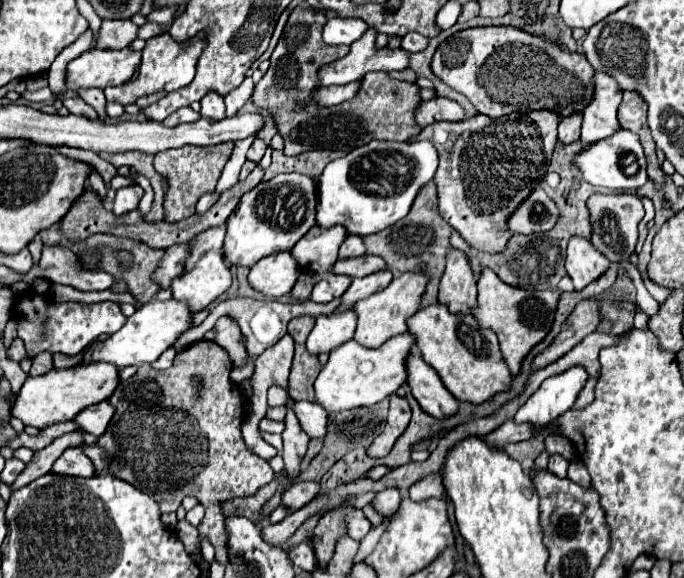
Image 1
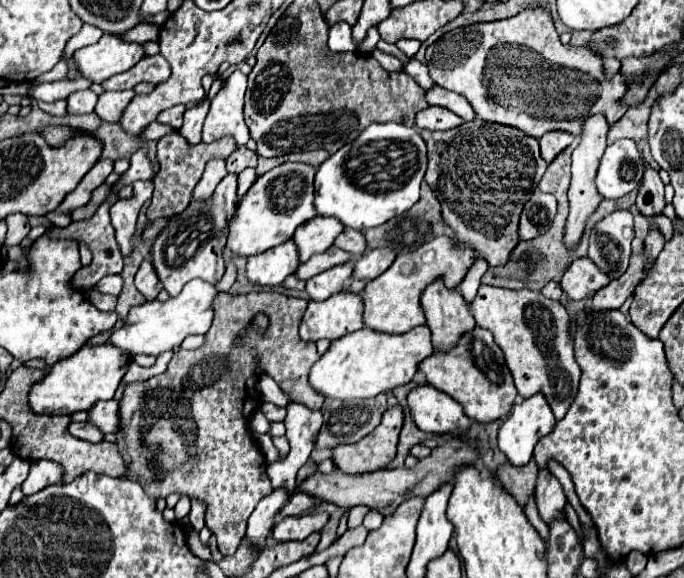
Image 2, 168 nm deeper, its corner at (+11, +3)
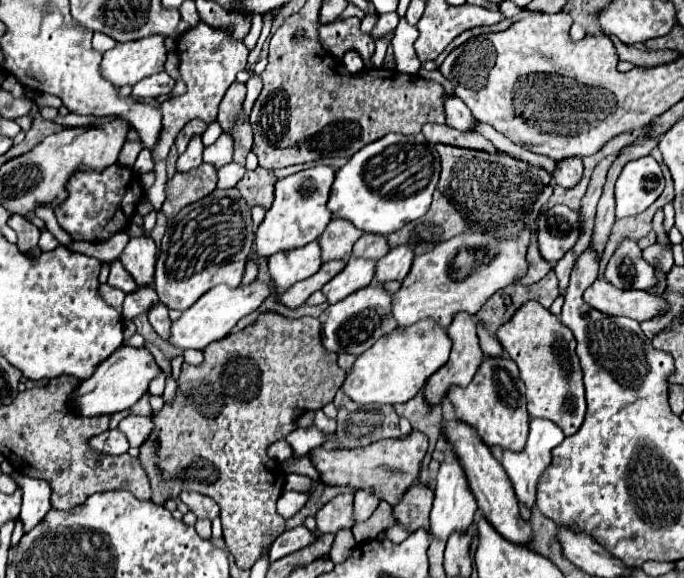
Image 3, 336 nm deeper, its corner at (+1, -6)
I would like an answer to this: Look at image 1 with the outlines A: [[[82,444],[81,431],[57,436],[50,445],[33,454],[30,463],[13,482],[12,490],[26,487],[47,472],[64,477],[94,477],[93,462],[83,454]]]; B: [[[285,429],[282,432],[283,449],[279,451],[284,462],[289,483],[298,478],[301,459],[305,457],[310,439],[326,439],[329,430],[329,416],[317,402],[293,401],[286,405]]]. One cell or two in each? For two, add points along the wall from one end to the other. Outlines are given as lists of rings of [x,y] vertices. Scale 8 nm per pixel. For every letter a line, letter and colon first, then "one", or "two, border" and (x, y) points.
A: two, border (80, 446), (67, 448), (52, 463), (50, 471)
B: two, border (293, 401), (291, 409), (300, 428), (309, 439)

